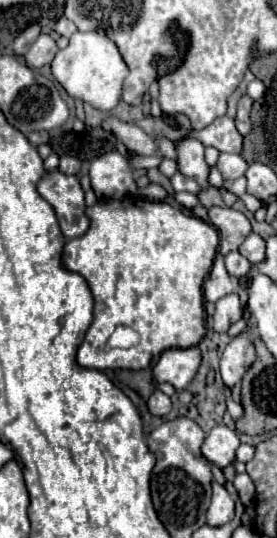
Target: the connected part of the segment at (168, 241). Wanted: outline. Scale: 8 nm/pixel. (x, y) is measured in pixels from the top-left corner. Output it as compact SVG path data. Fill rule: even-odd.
M140 197L126 201L98 201L86 209L90 227L82 237L68 239L62 251L62 265L82 275L94 295L94 321L78 349L78 363L90 369L144 369L162 351L172 347L194 347L204 337L204 299L202 283L218 253L218 231L198 217L184 215L168 203L150 203ZM116 325L128 325L140 333L140 355L110 355L106 349L106 333Z

